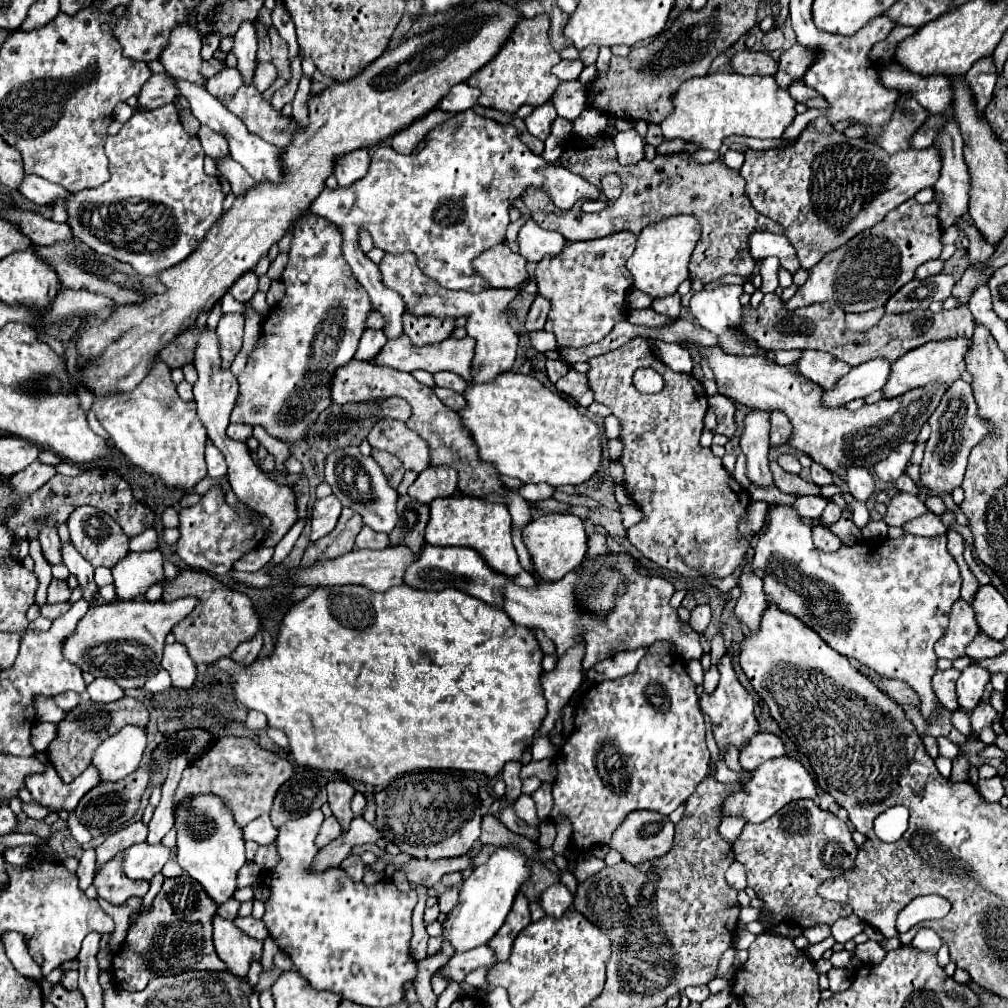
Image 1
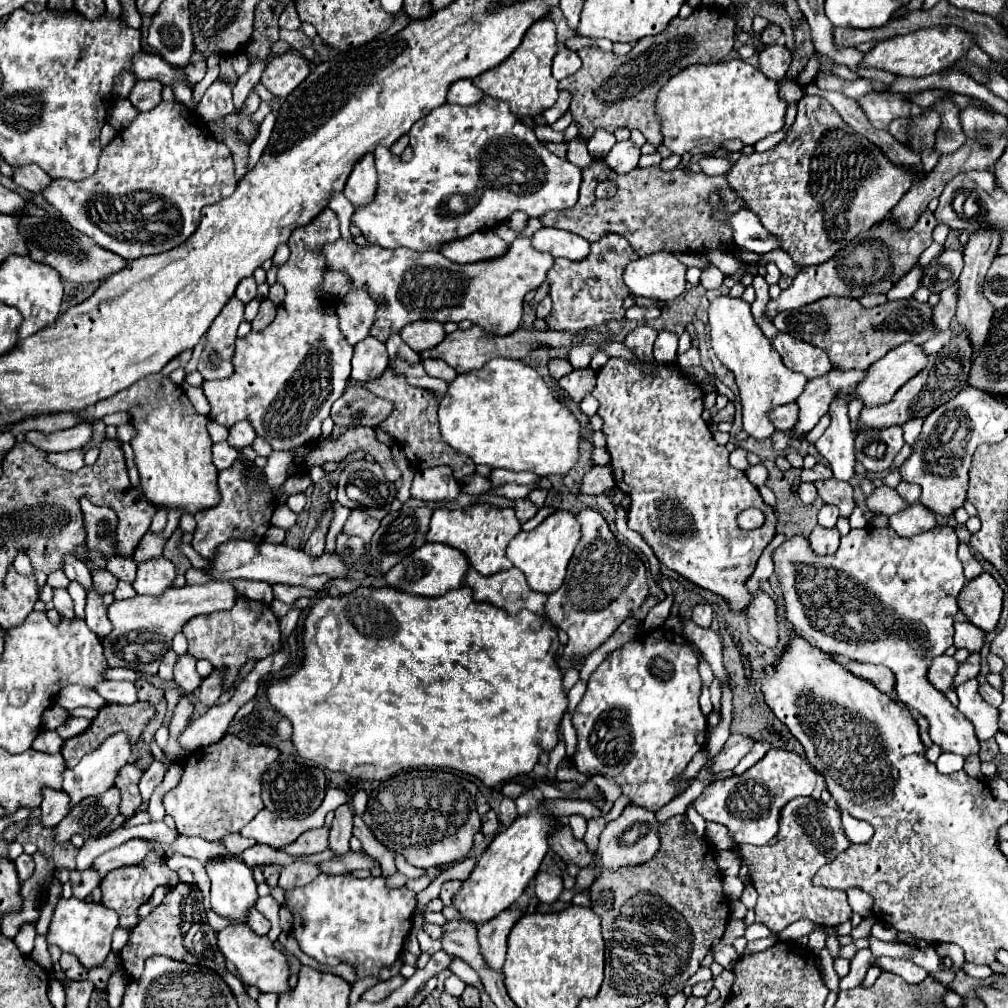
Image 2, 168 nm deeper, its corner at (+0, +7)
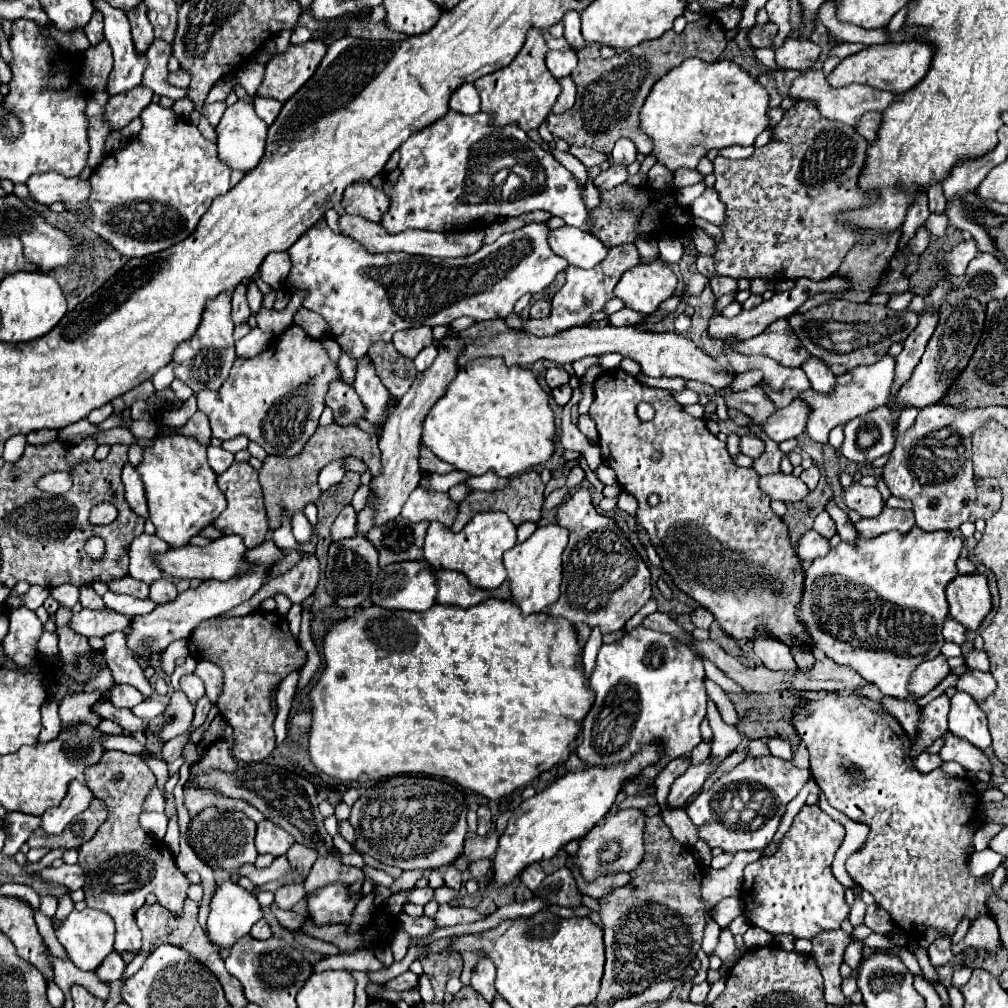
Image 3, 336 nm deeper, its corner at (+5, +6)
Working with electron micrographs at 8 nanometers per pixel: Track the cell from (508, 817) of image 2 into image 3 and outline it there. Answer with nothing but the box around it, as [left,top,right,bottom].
[464,834,498,862]

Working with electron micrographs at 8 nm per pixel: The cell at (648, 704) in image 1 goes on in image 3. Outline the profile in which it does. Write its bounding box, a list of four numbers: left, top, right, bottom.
[576,628,706,782]

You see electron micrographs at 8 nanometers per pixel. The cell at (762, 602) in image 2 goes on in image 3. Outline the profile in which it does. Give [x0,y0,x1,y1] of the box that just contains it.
[754,634,798,672]

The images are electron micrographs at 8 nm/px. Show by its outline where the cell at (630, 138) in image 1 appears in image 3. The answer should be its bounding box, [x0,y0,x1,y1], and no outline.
[594,164,628,190]

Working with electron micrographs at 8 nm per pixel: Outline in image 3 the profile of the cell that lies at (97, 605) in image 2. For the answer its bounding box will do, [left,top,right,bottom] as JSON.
[104,632,152,698]

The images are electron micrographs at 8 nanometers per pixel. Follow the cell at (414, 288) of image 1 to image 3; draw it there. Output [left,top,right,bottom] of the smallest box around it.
[288,220,568,360]

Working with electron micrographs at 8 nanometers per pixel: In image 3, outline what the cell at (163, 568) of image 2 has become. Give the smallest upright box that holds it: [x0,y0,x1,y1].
[150,580,178,604]

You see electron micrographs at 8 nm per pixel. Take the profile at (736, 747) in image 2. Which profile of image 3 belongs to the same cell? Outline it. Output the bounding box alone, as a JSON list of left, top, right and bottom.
[666,762,708,808]

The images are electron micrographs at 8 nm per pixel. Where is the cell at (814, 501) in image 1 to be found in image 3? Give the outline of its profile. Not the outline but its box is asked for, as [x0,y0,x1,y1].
[760,474,808,502]

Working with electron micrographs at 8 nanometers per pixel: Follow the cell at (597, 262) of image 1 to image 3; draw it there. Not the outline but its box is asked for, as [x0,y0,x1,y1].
[520,244,640,336]

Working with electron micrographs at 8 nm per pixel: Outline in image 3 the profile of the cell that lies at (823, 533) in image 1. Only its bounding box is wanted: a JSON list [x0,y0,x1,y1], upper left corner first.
[798,530,830,562]

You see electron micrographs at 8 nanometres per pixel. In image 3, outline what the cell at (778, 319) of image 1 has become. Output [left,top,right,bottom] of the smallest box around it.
[788,300,918,374]

